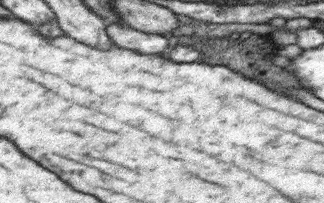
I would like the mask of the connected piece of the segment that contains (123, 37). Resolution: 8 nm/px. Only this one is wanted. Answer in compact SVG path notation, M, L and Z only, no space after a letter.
M110 23L108 33L115 46L135 51L141 55L161 54L168 48L168 40L163 35L137 31L125 23Z

